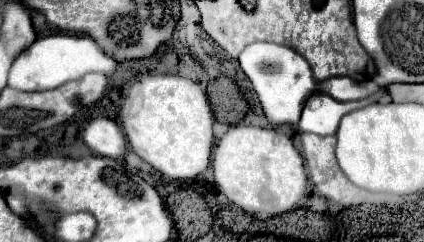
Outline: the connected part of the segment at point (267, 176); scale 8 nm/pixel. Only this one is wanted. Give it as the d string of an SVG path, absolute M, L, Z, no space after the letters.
M237 124L219 140L213 150L213 172L219 190L247 214L265 212L277 216L289 212L305 196L307 172L293 140L261 126Z

